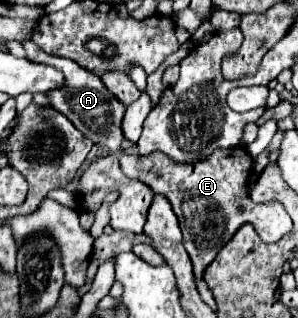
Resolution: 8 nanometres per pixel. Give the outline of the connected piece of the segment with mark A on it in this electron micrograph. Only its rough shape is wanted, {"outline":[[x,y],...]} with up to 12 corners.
{"outline":[[22,42],[30,62],[54,66],[46,92],[86,138],[110,152],[124,142],[126,106],[100,76]]}

